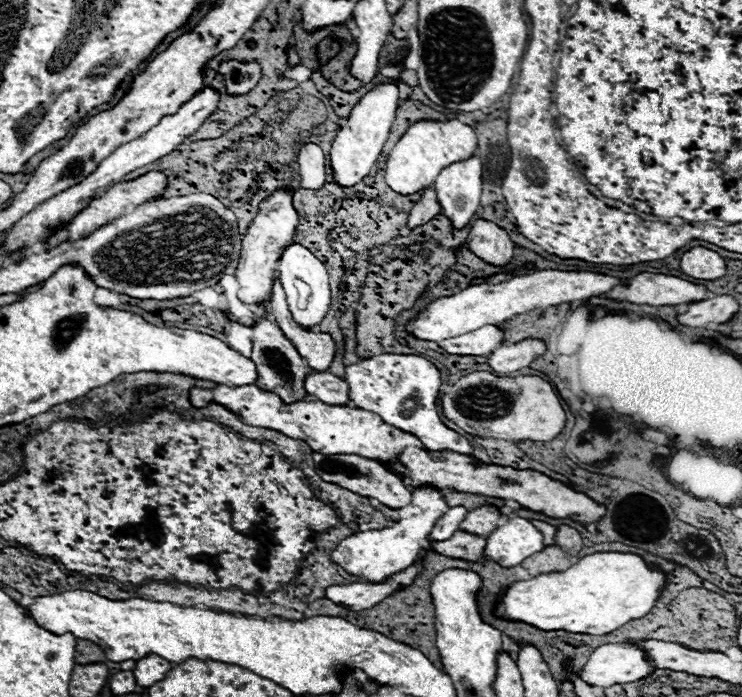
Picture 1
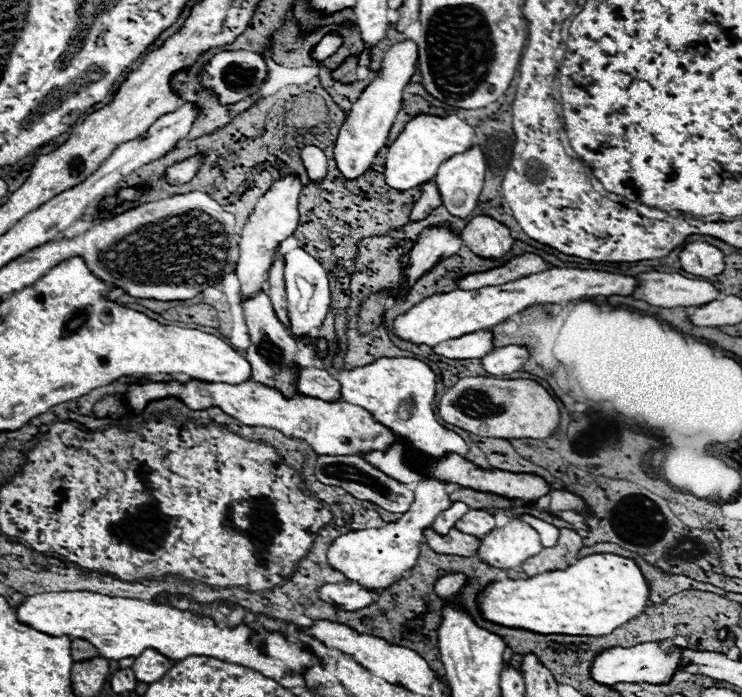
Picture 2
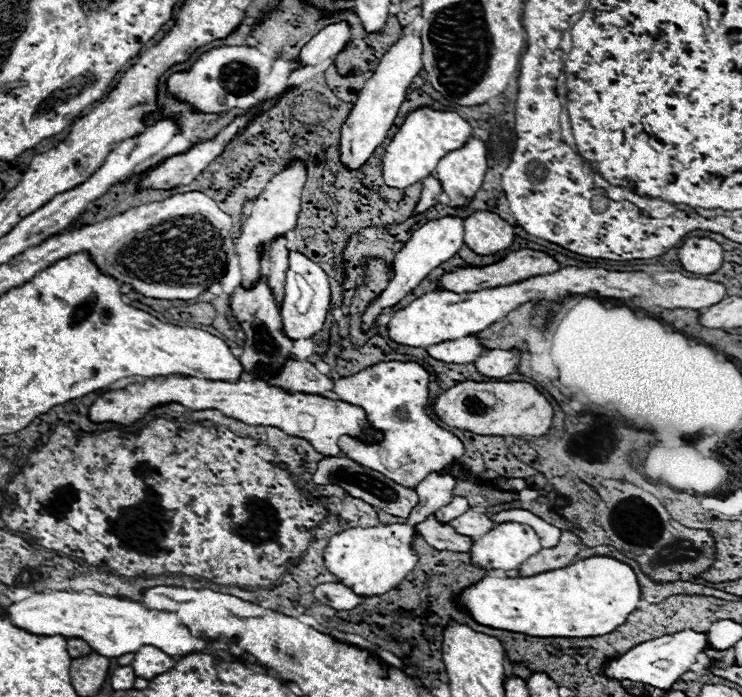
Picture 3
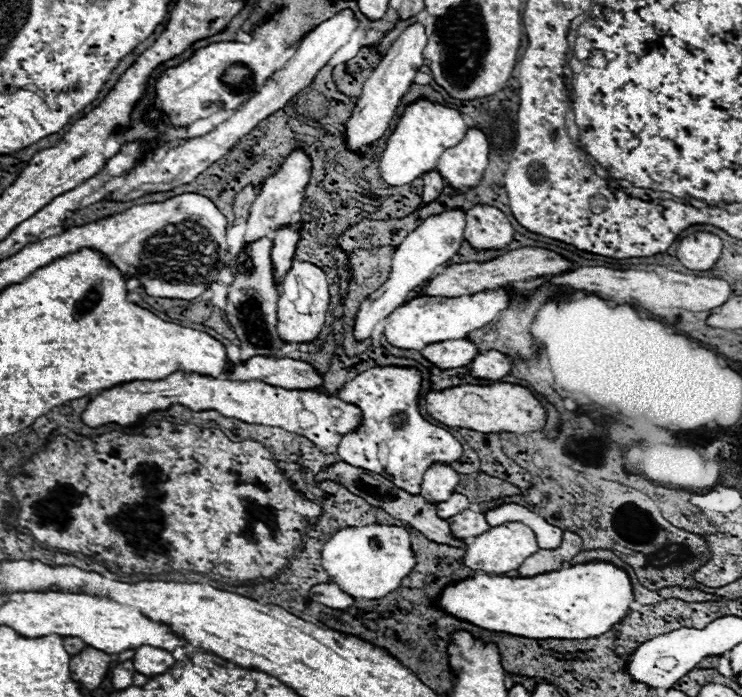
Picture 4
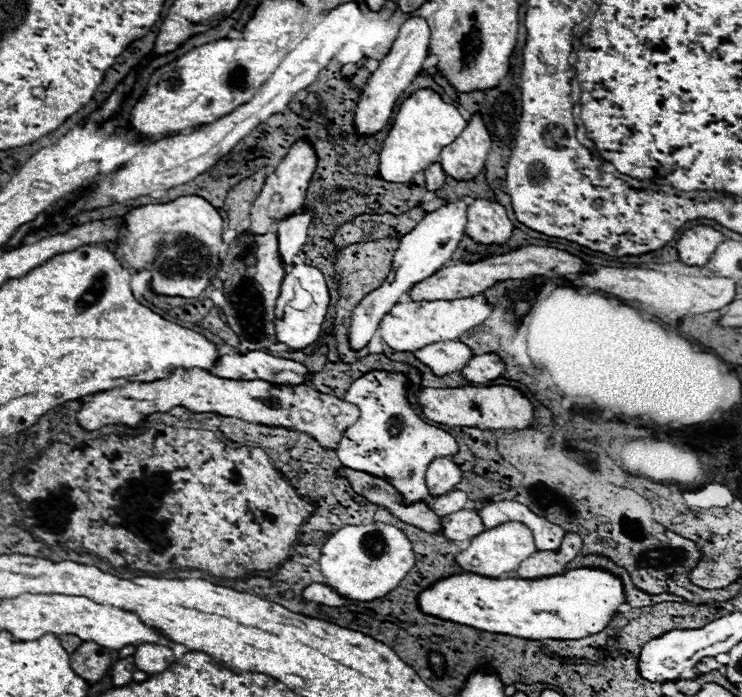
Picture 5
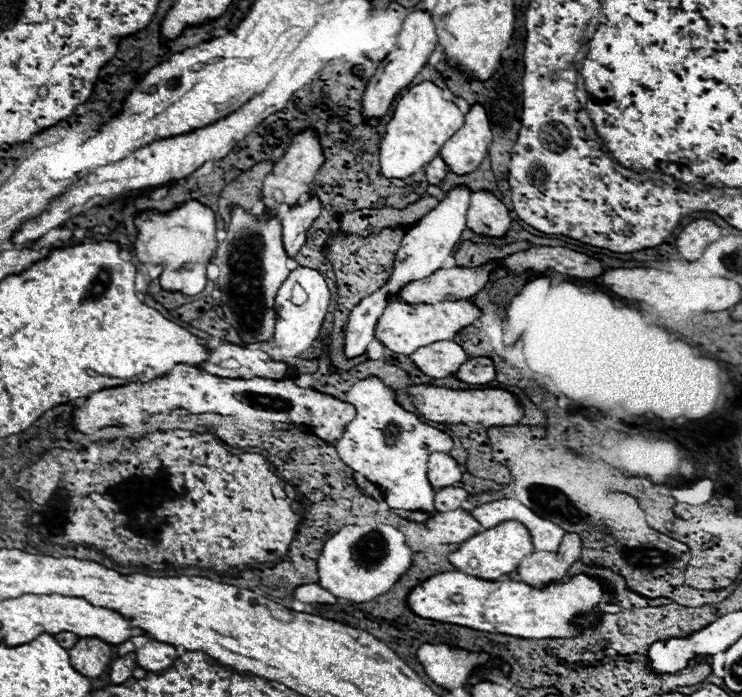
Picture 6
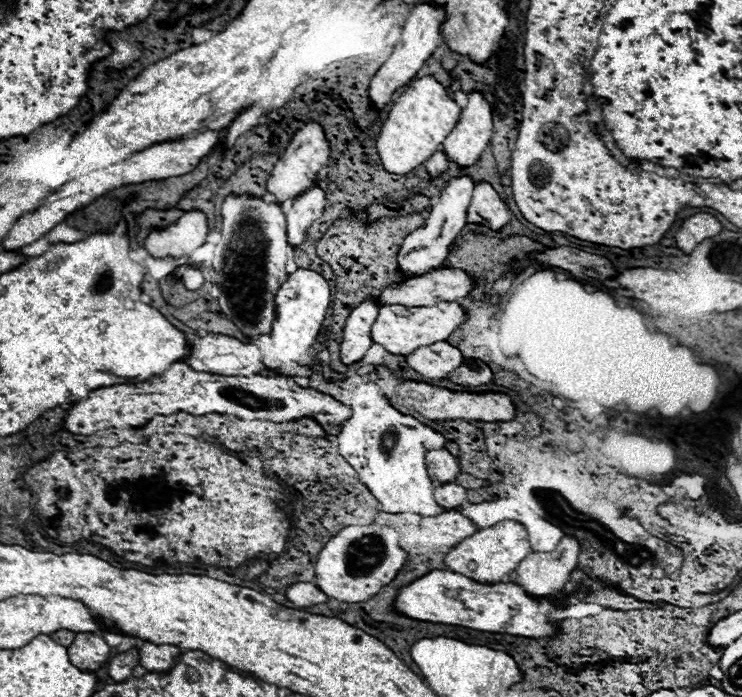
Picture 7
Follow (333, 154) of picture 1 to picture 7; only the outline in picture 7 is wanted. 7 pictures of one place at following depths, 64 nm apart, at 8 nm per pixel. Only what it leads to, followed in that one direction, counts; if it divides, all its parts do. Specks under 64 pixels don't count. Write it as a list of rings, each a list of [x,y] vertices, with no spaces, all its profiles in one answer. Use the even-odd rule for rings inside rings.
[[[424,2],[424,4],[416,4],[412,8],[412,12],[406,18],[404,24],[404,32],[402,32],[402,40],[398,42],[396,50],[392,52],[392,56],[382,64],[382,68],[376,72],[376,76],[370,82],[370,100],[376,108],[384,108],[394,92],[402,86],[406,86],[422,68],[422,64],[432,56],[432,52],[436,50],[436,46],[440,46],[444,42],[442,32],[440,32],[440,24],[446,20],[446,10],[444,6],[432,4],[432,2]]]

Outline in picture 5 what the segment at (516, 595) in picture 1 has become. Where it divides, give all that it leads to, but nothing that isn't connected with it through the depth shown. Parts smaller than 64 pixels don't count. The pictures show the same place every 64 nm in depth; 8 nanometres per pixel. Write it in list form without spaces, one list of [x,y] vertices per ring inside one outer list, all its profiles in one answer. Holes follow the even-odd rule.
[[[578,568],[568,570],[560,576],[552,578],[540,578],[540,580],[522,580],[522,578],[486,578],[478,574],[456,574],[452,578],[440,578],[440,582],[434,582],[424,594],[420,594],[420,610],[426,614],[468,624],[472,628],[496,632],[496,634],[508,634],[528,640],[578,640],[586,638],[590,634],[602,632],[608,622],[616,616],[616,608],[624,604],[624,592],[622,582],[604,570],[590,570],[590,568]]]

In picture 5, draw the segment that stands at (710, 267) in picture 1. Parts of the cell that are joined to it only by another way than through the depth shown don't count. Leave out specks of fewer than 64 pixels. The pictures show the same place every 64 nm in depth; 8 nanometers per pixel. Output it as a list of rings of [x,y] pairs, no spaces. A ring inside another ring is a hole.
[[[698,224],[678,238],[678,256],[688,266],[704,266],[722,240],[724,238],[718,230],[706,224]]]

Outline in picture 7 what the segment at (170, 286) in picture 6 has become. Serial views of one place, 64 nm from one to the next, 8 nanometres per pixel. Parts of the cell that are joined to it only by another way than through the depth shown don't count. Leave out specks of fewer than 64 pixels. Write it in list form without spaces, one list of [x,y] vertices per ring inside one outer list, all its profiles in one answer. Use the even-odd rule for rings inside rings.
[[[186,212],[176,224],[166,230],[156,230],[146,238],[146,252],[154,258],[174,256],[188,258],[208,236],[208,222],[202,212]],[[184,264],[184,266],[178,266],[176,274],[178,274],[178,276],[184,280],[186,288],[190,288],[190,290],[198,290],[198,288],[204,284],[202,272],[200,272],[200,270],[194,270],[194,268],[190,268],[188,264]]]

